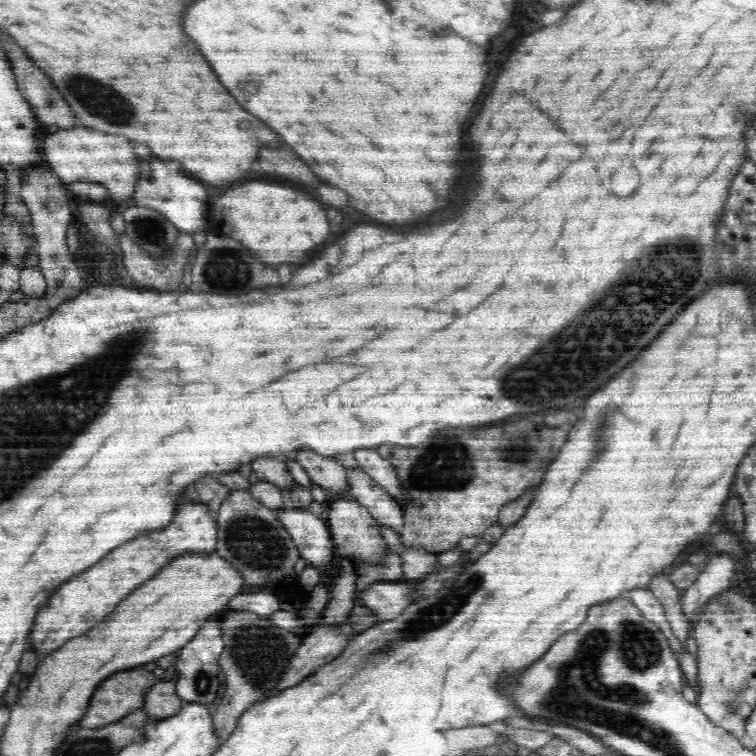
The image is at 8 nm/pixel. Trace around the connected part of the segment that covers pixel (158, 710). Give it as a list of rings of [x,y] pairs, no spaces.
[[[171,671],[167,678],[158,680],[144,698],[142,710],[151,720],[162,720],[178,714],[185,703],[176,692],[178,673]]]

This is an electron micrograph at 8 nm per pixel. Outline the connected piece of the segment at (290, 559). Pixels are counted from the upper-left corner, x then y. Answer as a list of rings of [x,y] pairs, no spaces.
[[[233,490],[221,502],[216,515],[217,548],[215,554],[232,564],[244,578],[244,585],[264,585],[264,582],[290,578],[294,564],[301,558],[290,533],[278,519],[277,510],[264,506],[247,490]]]

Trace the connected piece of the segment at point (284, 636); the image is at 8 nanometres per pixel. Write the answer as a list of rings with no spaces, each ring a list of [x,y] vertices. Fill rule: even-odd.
[[[230,611],[219,621],[225,644],[219,656],[223,690],[219,697],[220,705],[215,705],[212,718],[213,730],[222,744],[236,730],[236,724],[244,712],[247,712],[250,706],[264,700],[268,693],[271,694],[301,642],[297,634],[279,628],[272,624],[268,617],[254,612]]]

